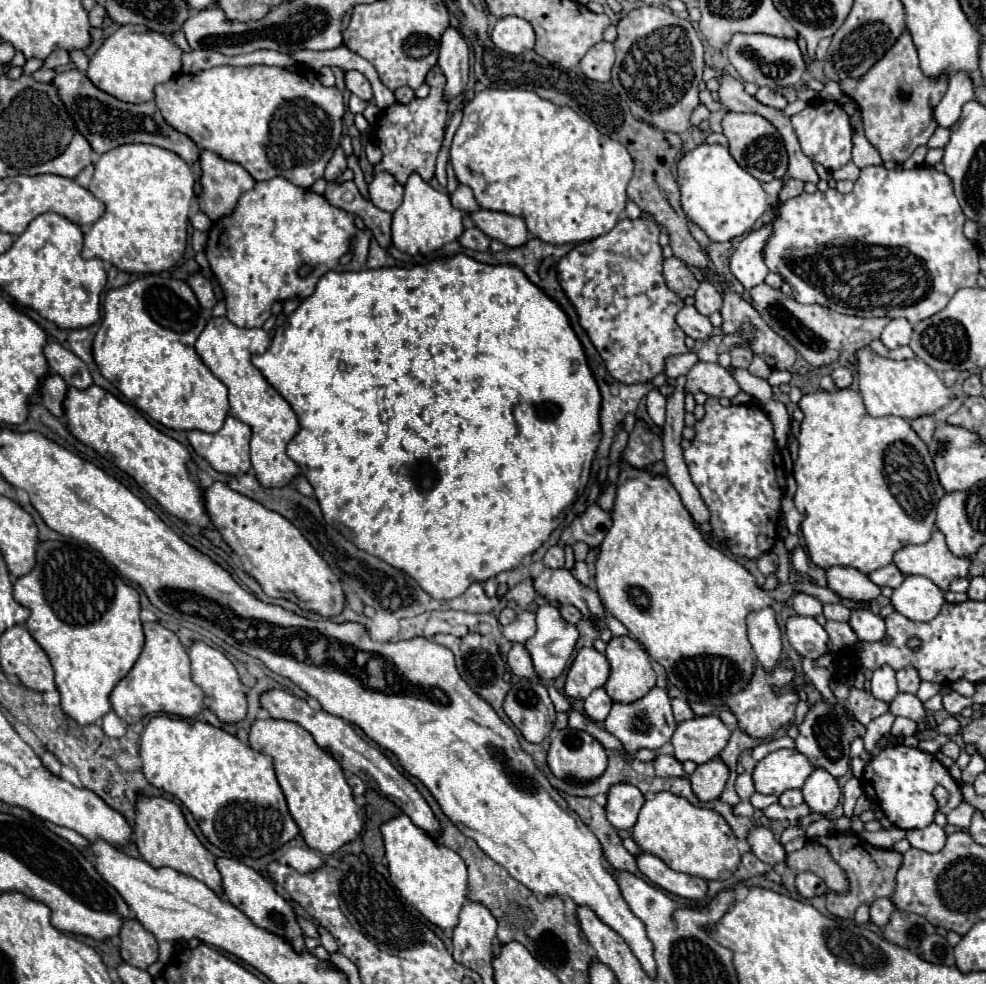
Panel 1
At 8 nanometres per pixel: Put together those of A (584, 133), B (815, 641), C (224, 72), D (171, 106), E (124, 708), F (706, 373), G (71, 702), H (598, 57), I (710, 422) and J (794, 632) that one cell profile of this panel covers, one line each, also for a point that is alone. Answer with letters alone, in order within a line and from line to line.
A
B J
C D
E
F
G
H
I

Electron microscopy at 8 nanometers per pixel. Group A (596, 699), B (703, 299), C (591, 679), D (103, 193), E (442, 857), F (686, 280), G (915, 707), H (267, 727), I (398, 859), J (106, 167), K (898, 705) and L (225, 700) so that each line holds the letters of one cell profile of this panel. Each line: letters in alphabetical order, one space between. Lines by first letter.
A
B
C
D J
E I
F
G K
H
L

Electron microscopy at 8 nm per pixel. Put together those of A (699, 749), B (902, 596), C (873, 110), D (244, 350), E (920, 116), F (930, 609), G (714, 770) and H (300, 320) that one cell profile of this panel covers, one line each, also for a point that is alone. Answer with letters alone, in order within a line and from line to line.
A
B F
C E
D
G
H

